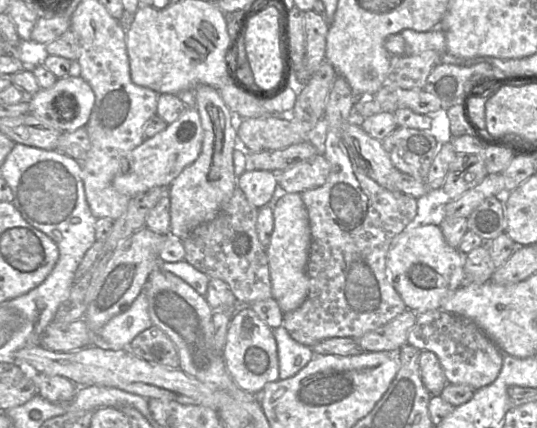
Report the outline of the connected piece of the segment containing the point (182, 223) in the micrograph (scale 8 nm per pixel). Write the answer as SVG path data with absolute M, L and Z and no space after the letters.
M200 84L193 90L203 129L202 149L198 158L185 167L169 185L169 235L180 240L185 239L200 224L214 219L237 188L233 152L239 140L232 126L233 114L214 87Z

